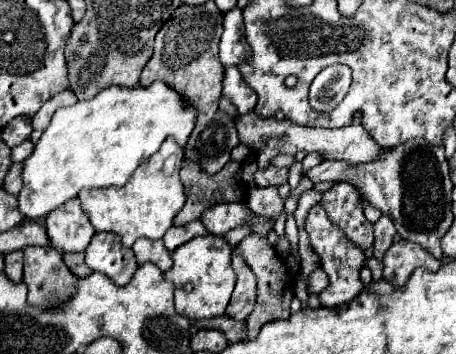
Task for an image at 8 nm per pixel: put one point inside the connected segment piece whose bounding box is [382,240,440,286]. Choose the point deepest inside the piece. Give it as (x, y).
(402, 257)

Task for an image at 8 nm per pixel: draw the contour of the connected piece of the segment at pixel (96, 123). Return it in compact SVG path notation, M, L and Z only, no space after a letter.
M156 80L148 88L134 86L110 86L100 90L94 98L76 102L74 106L60 108L54 116L50 126L40 136L32 156L24 162L24 190L18 196L18 208L26 218L42 218L50 214L54 208L62 206L70 198L74 198L82 188L108 188L108 186L122 186L136 166L156 154L166 138L174 138L180 148L184 148L190 132L196 124L196 108L188 104L188 100L170 88L166 82Z

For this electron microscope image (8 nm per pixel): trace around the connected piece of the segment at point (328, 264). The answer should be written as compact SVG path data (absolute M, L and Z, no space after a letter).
M318 206L310 208L308 216L306 216L306 224L304 224L308 236L310 236L310 246L314 246L314 252L318 254L320 258L320 266L324 268L324 272L328 274L330 278L330 284L326 290L322 290L318 294L320 298L320 304L324 308L334 308L334 306L340 306L340 304L346 304L350 302L354 296L360 294L360 290L364 288L364 284L360 282L360 268L364 266L366 262L366 256L364 256L364 250L358 248L356 244L352 244L346 234L334 224L330 222L330 218L326 216L326 210Z

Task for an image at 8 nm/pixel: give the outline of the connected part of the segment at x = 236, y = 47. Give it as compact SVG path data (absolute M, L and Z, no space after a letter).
M234 8L224 14L224 34L220 40L220 62L224 66L238 66L250 58L250 46L242 44L242 10Z

